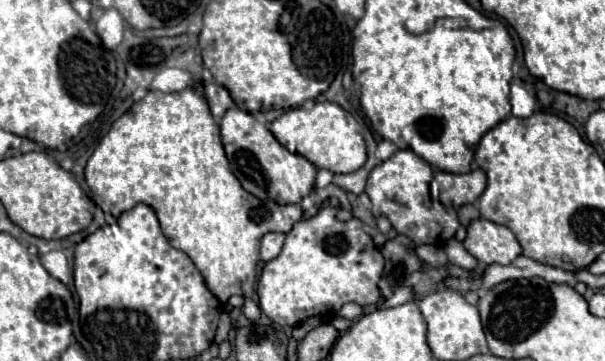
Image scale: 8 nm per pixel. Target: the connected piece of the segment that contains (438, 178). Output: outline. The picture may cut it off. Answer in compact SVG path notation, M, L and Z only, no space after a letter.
M472 170L468 174L450 174L450 172L436 172L430 183L430 196L448 206L460 208L464 204L474 204L486 188L484 170Z

